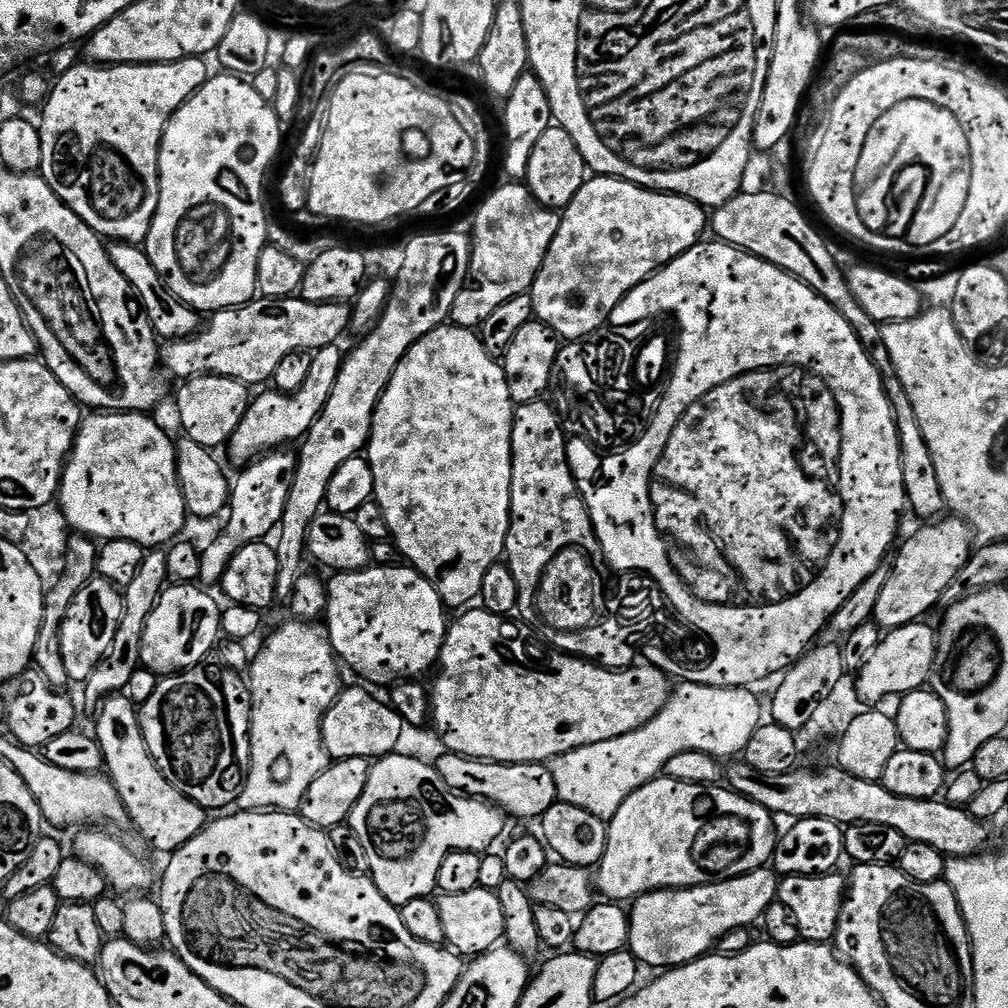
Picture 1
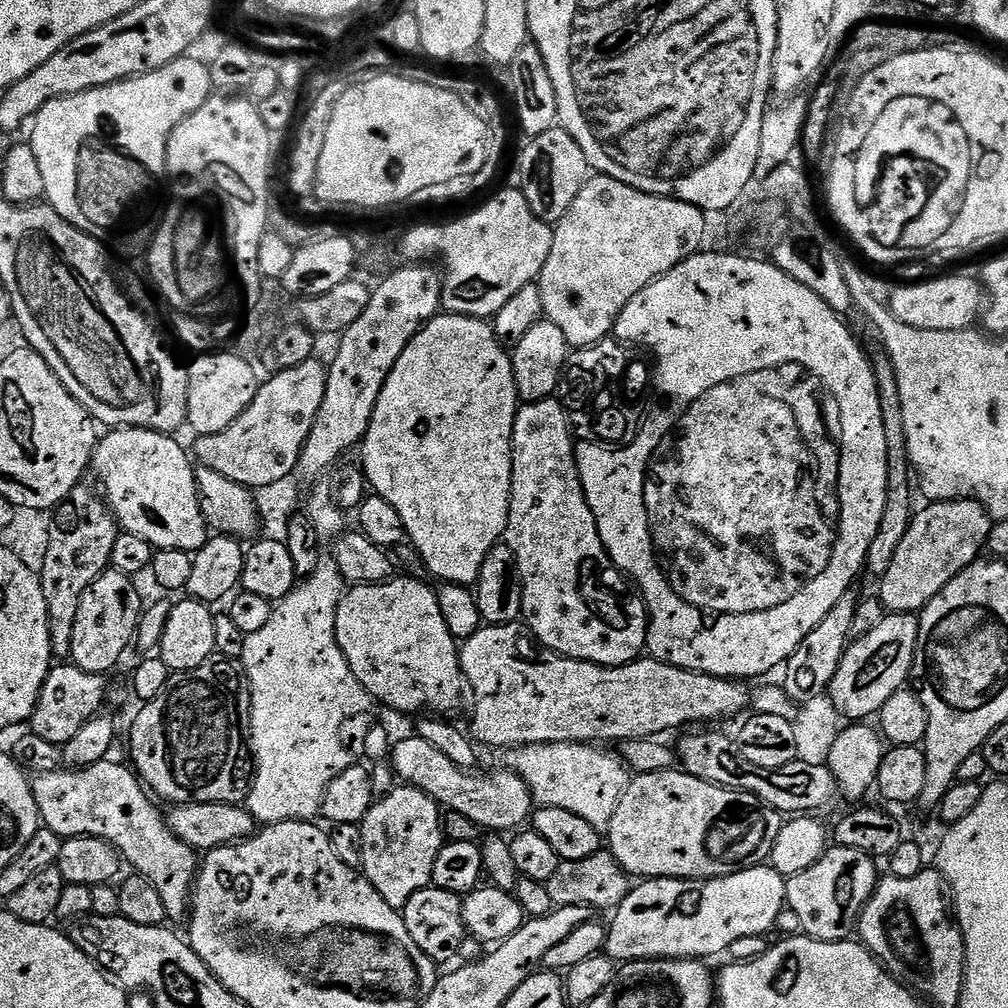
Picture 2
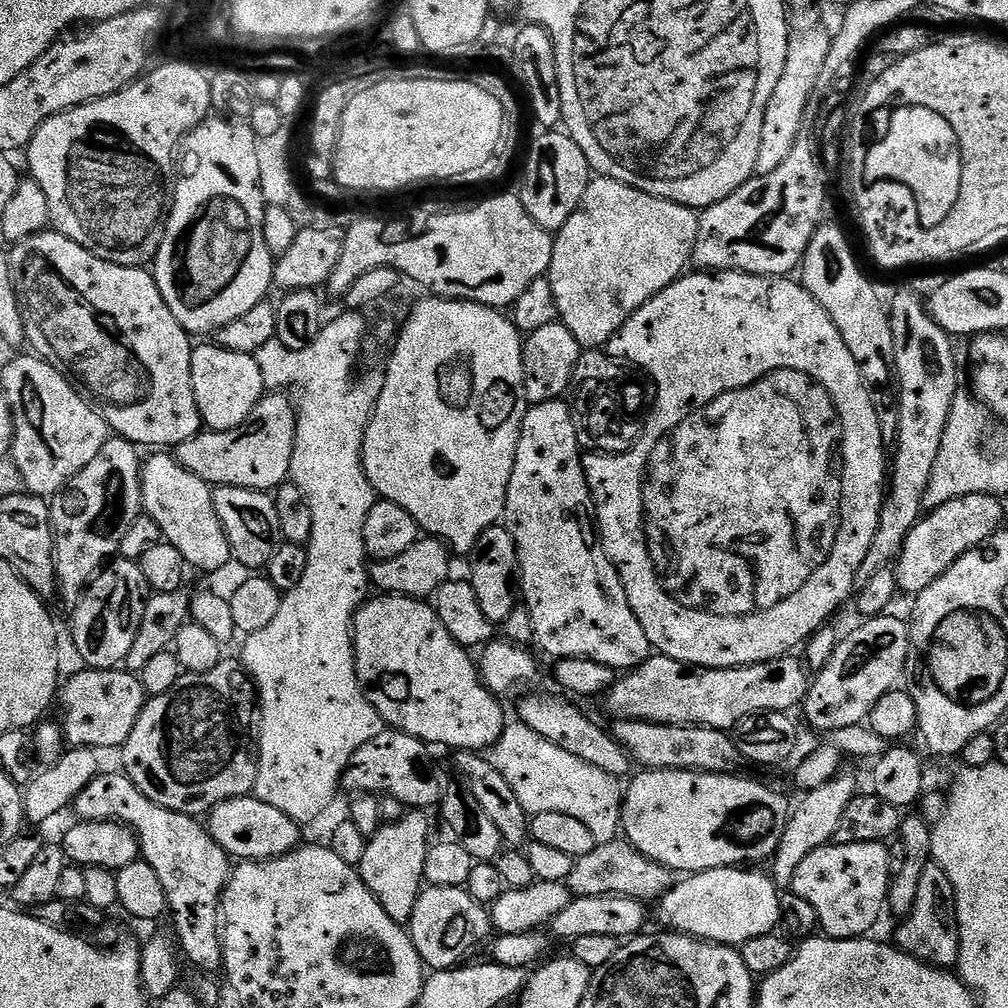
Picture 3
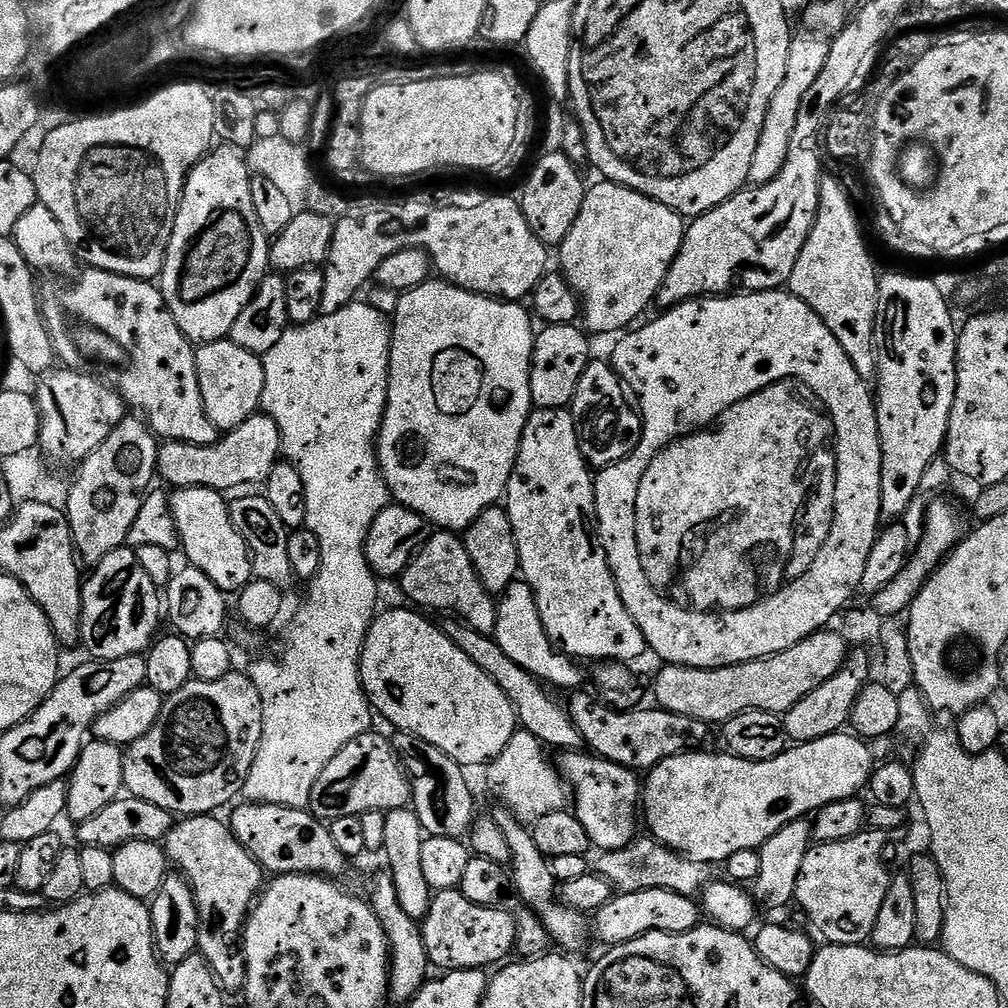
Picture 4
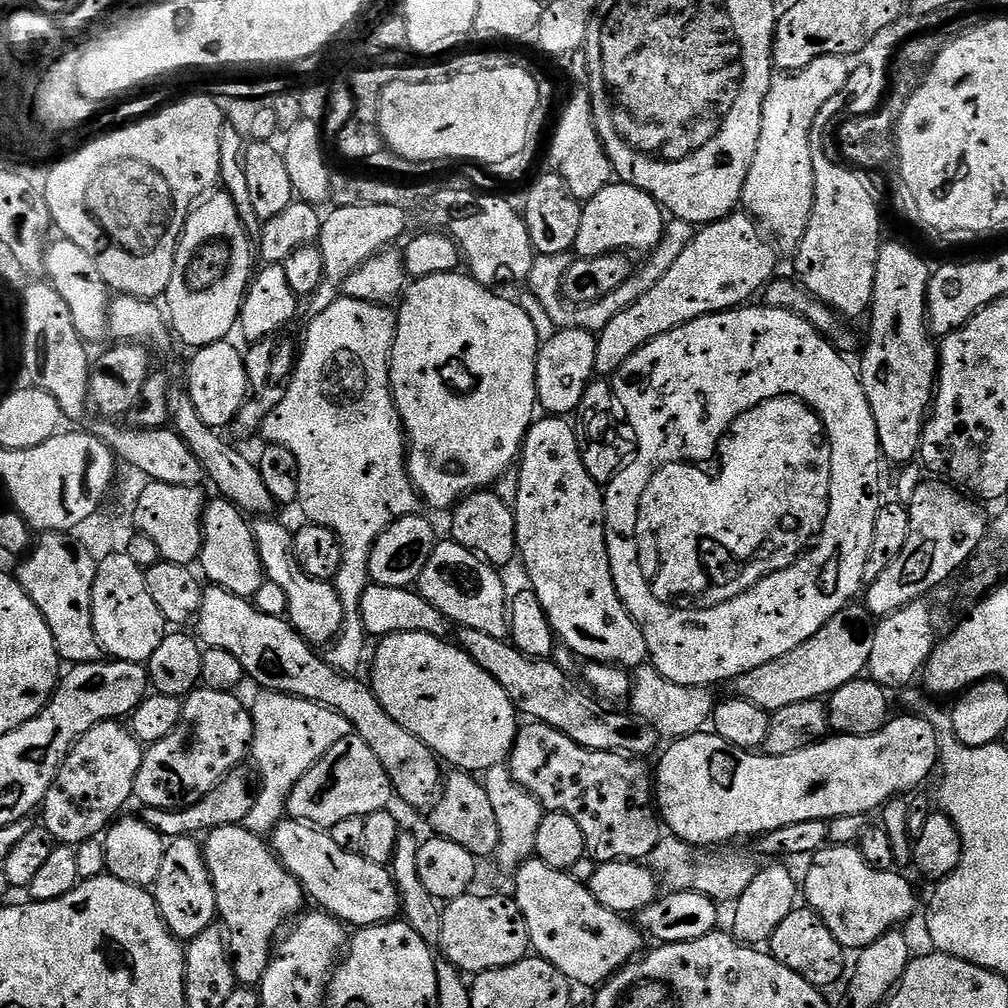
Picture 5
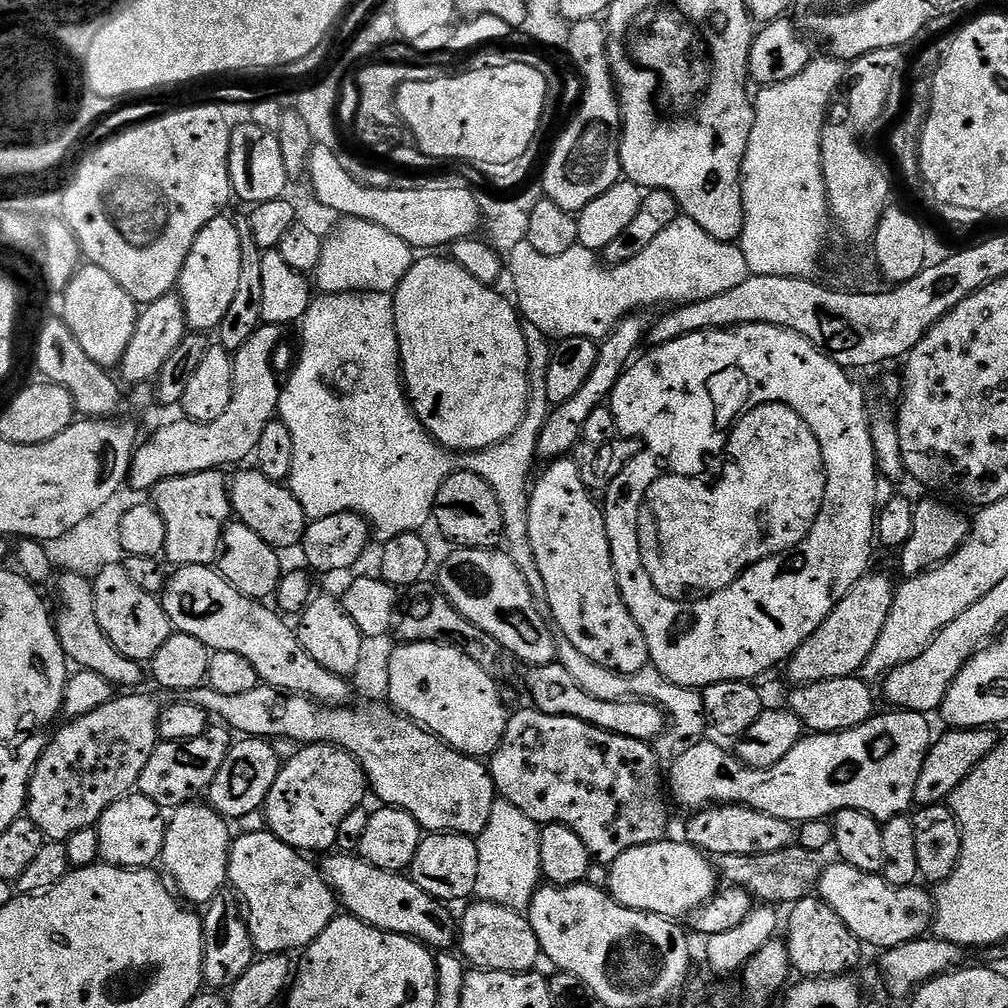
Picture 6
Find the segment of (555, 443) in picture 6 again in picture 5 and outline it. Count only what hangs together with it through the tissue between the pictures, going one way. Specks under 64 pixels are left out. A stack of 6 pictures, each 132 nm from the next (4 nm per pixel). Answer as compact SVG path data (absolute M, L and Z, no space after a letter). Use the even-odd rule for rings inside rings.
M740 210L703 225L686 250L678 254L674 266L646 294L626 306L626 310L614 314L596 336L596 376L611 377L642 346L654 342L654 338L662 338L662 334L670 334L678 326L686 326L686 322L747 305L751 301L748 299L777 275L776 252L760 237L759 231L757 221Z

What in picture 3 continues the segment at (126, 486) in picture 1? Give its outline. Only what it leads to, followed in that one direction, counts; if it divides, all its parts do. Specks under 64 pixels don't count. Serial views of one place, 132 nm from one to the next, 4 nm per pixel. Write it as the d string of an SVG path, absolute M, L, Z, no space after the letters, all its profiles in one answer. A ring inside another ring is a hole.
M152 454L142 464L140 477L140 489L142 490L143 515L154 518L158 522L161 537L167 543L182 554L185 565L189 569L197 568L200 572L220 572L227 564L233 563L230 542L226 538L226 530L214 510L214 498L212 497L213 485L207 484L202 478L190 474L176 461L172 454Z

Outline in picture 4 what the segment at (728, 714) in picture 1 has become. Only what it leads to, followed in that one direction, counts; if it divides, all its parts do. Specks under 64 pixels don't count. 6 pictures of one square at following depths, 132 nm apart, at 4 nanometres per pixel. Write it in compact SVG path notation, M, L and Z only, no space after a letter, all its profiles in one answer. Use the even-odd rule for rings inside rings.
M517 730L510 738L510 742L506 742L506 750L502 750L502 754L498 754L498 758L486 768L493 790L500 795L499 803L511 810L512 815L525 826L535 824L538 818L542 818L546 814L554 814L567 809L570 804L570 789L564 777L561 776L559 767L553 761L552 764L548 761L547 754L549 755L546 745L538 738L534 738L534 734Z

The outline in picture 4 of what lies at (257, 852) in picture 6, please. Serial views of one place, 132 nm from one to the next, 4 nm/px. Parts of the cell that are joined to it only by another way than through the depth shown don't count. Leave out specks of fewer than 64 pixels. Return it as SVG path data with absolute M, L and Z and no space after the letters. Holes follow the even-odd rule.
M216 814L190 816L173 823L166 841L166 851L175 871L188 881L196 899L198 918L200 919L198 942L196 943L199 955L206 958L210 970L216 976L216 980L225 993L240 994L243 993L246 982L246 962L244 961L243 947L240 945L242 933L244 924L248 920L248 913L252 911L254 901L265 887L266 873L260 867L260 863L244 849L242 842L238 842L231 827L225 821L223 824L219 820L220 818Z

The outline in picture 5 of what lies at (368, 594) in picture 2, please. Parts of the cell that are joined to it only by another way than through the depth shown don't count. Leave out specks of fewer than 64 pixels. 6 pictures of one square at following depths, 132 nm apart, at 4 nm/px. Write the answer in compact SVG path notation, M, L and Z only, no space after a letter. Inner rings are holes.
M396 632L379 641L376 653L371 653L372 680L370 687L378 702L410 734L414 734L445 765L469 774L483 774L505 763L516 741L518 713L506 690L478 662L464 653L463 648L448 640L439 640L421 632Z

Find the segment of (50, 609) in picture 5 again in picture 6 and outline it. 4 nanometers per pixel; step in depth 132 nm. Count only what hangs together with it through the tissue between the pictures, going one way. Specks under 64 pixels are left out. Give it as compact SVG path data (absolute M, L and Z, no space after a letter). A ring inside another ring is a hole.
M61 571L55 577L56 584L56 604L54 608L54 623L58 642L62 646L65 657L77 669L98 674L98 678L106 678L113 689L116 690L136 690L146 672L142 669L141 661L131 660L123 656L117 648L102 634L98 626L98 618L94 610L94 590L92 580L87 576L79 576L76 573Z

